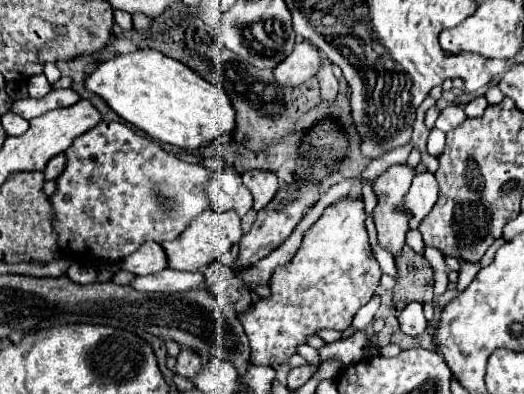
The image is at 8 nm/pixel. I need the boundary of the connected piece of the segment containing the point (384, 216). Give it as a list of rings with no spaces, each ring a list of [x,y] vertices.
[[[397,164],[397,166],[391,166],[377,180],[373,180],[373,190],[379,198],[379,204],[375,208],[379,246],[391,252],[393,258],[401,256],[405,246],[405,234],[409,230],[409,224],[407,224],[409,220],[403,216],[403,210],[405,210],[403,196],[407,194],[413,176],[415,176],[415,170],[411,166]]]

